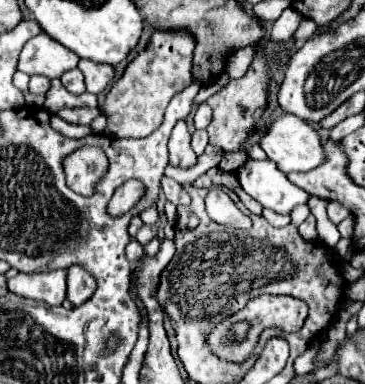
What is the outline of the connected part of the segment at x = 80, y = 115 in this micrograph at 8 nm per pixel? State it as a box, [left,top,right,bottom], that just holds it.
[56,107,102,125]

